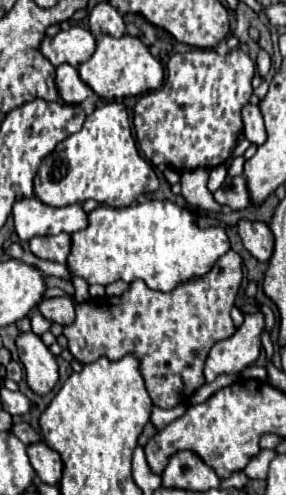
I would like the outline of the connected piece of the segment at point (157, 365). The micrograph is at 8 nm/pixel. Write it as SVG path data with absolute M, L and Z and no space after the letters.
M235 251L225 253L217 265L213 265L213 273L205 277L205 281L189 281L189 285L179 285L173 293L161 293L149 289L143 281L133 281L127 291L117 297L99 297L89 299L77 305L77 317L71 325L63 329L63 335L69 341L71 355L81 363L91 363L97 357L121 359L127 353L135 353L141 361L141 373L145 379L147 393L155 407L173 409L179 403L189 401L189 397L205 383L203 365L209 349L235 333L235 325L231 321L231 307L235 305L235 297L243 279L241 257Z

